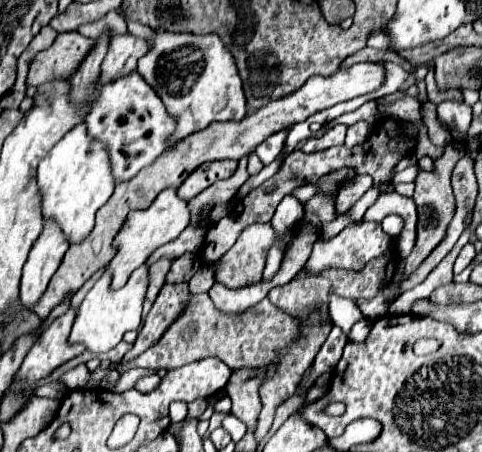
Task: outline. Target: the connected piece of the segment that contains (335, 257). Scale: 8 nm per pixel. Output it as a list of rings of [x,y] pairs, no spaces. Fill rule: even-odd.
[[[356,223],[356,225],[346,227],[340,235],[336,235],[330,241],[320,241],[318,239],[314,243],[312,255],[310,255],[310,259],[308,259],[308,263],[304,267],[310,269],[310,271],[314,271],[314,273],[318,273],[322,269],[330,269],[330,267],[360,271],[360,269],[364,269],[364,265],[370,259],[380,257],[390,247],[390,243],[392,243],[392,237],[382,231],[380,223]]]

